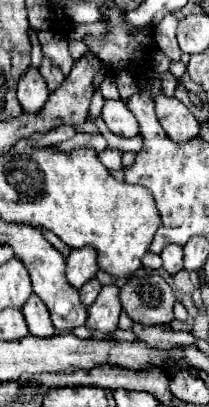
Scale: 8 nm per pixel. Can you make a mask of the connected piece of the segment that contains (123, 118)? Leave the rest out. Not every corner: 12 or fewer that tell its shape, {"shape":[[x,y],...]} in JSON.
{"shape":[[104,100],[102,120],[120,136],[138,134],[122,100]]}

